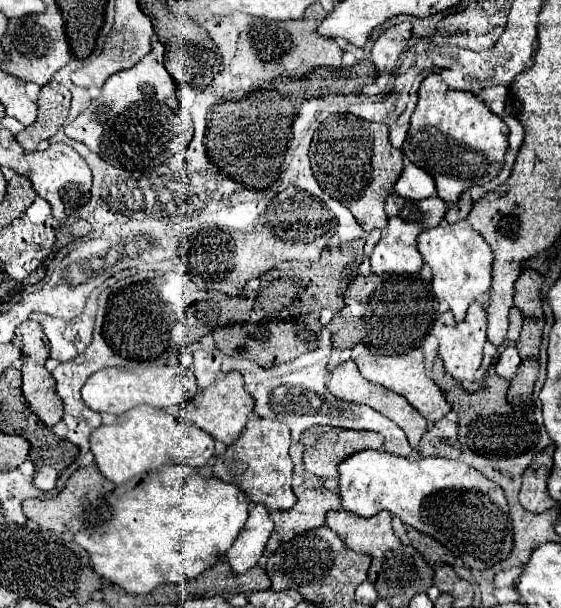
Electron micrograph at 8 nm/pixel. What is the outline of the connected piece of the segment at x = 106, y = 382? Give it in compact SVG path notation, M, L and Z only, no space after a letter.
M162 365L162 367L106 367L88 377L82 387L82 399L92 411L106 411L112 415L120 415L136 405L152 405L158 409L166 409L170 405L184 405L198 391L196 377L190 369L182 365Z

